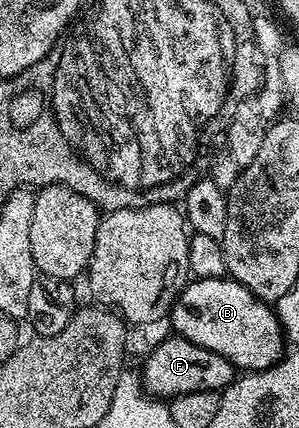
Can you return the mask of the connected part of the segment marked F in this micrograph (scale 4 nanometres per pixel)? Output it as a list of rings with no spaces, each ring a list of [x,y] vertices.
[[[179,337],[164,339],[148,355],[142,370],[142,382],[149,395],[161,400],[171,401],[178,395],[195,391],[221,392],[238,377],[237,368],[226,357],[214,353],[210,349],[202,349],[202,345],[194,345],[194,341],[186,341]]]

